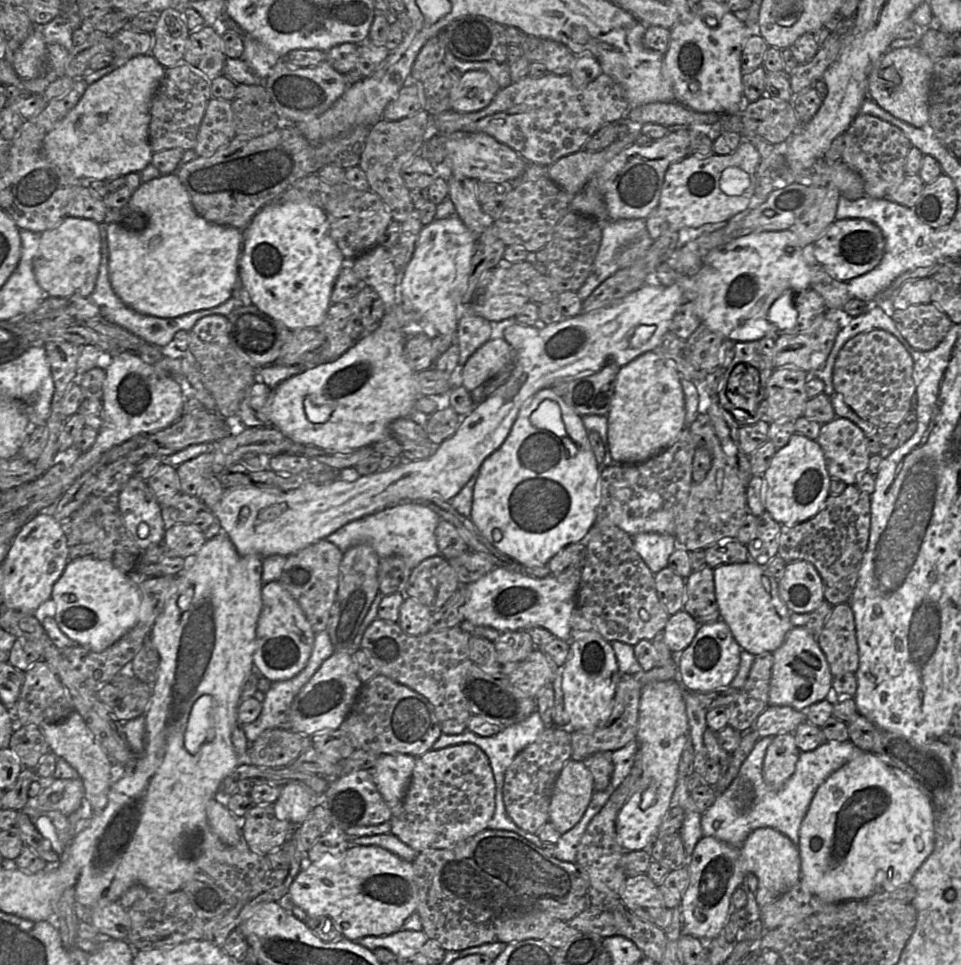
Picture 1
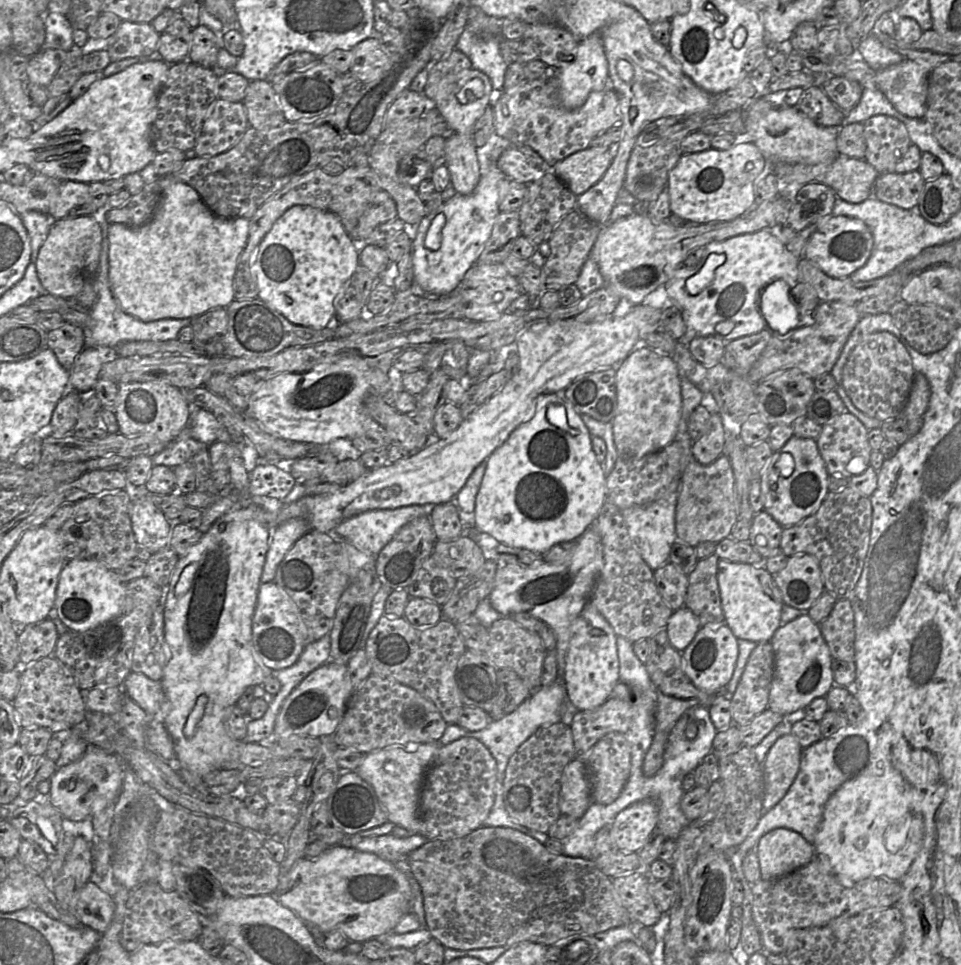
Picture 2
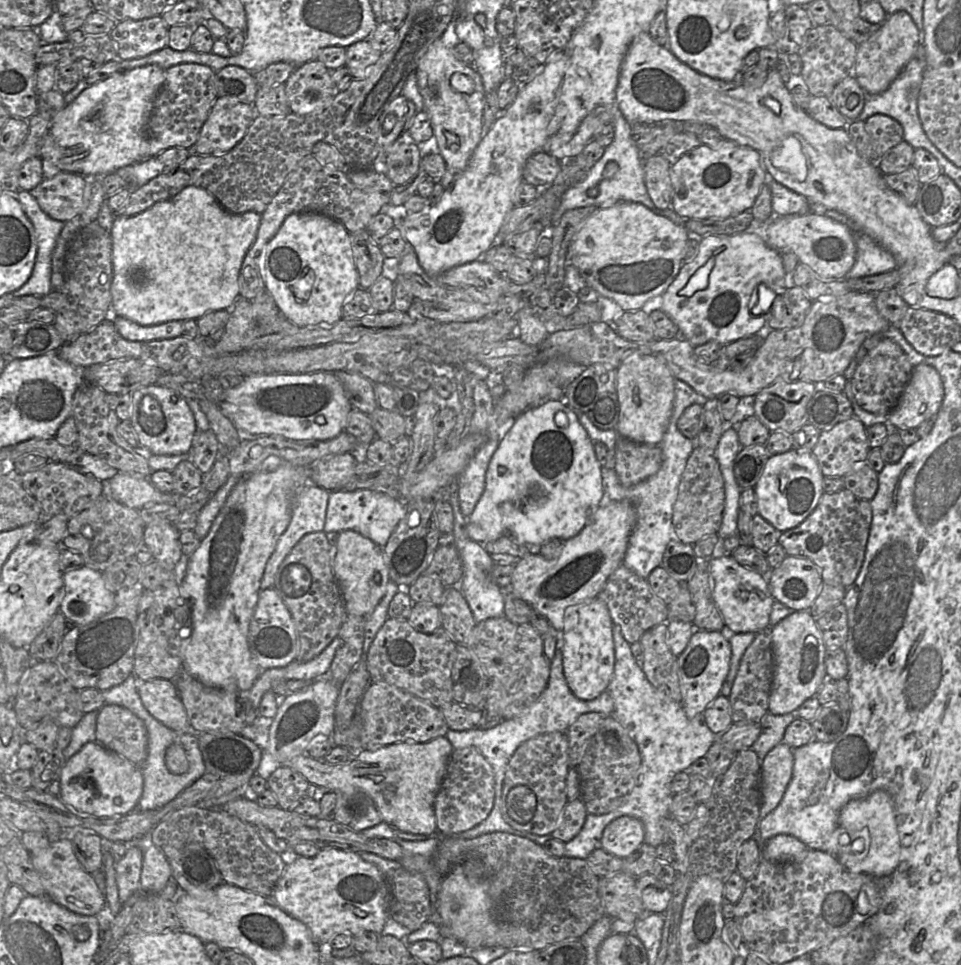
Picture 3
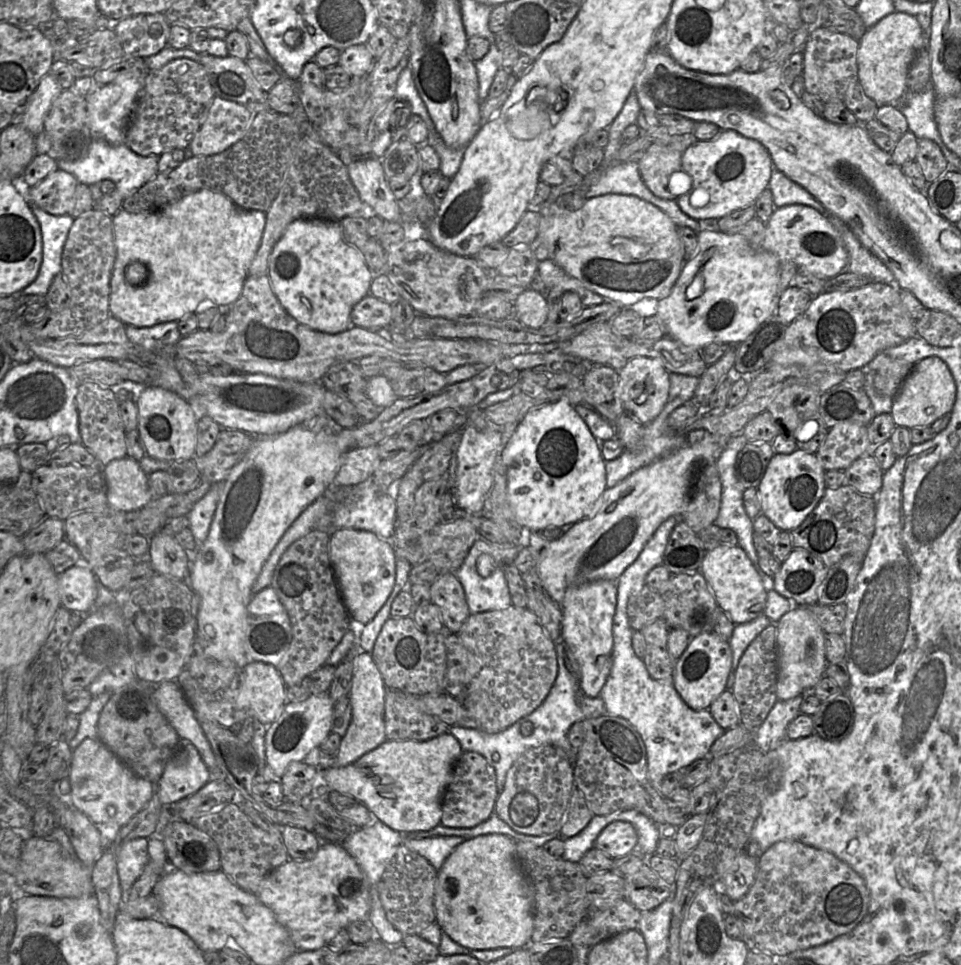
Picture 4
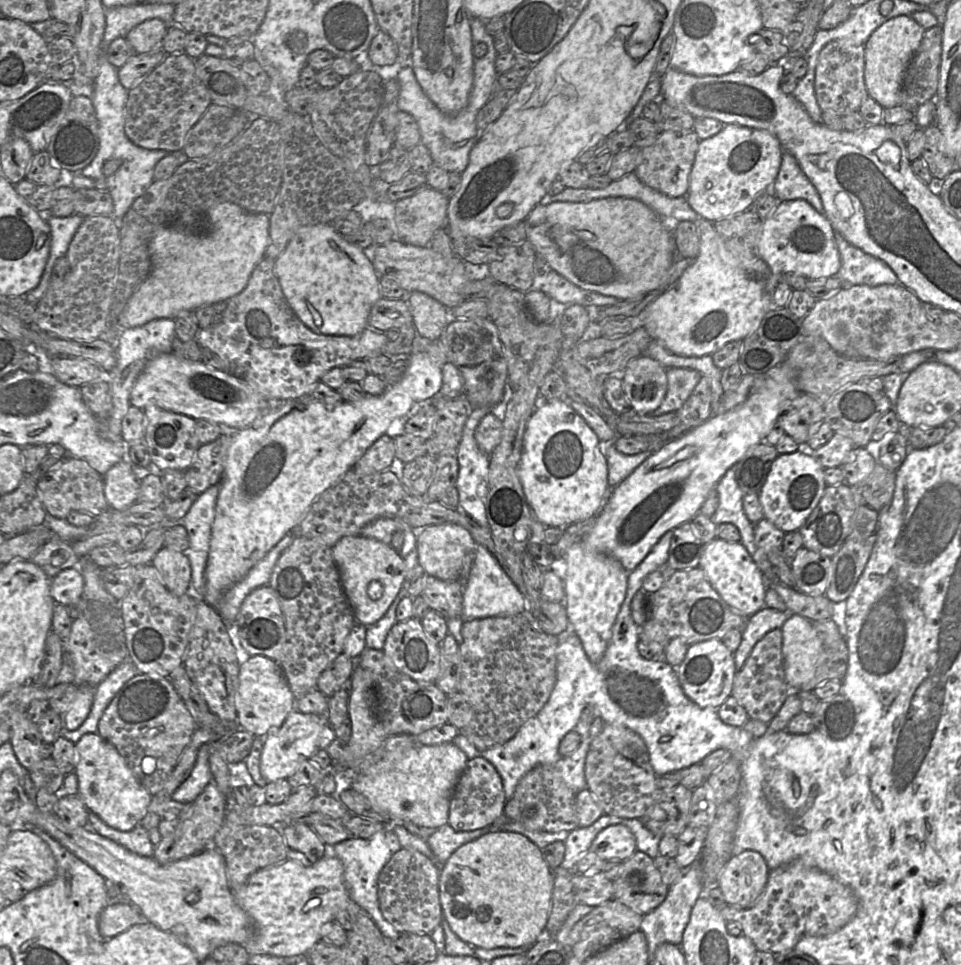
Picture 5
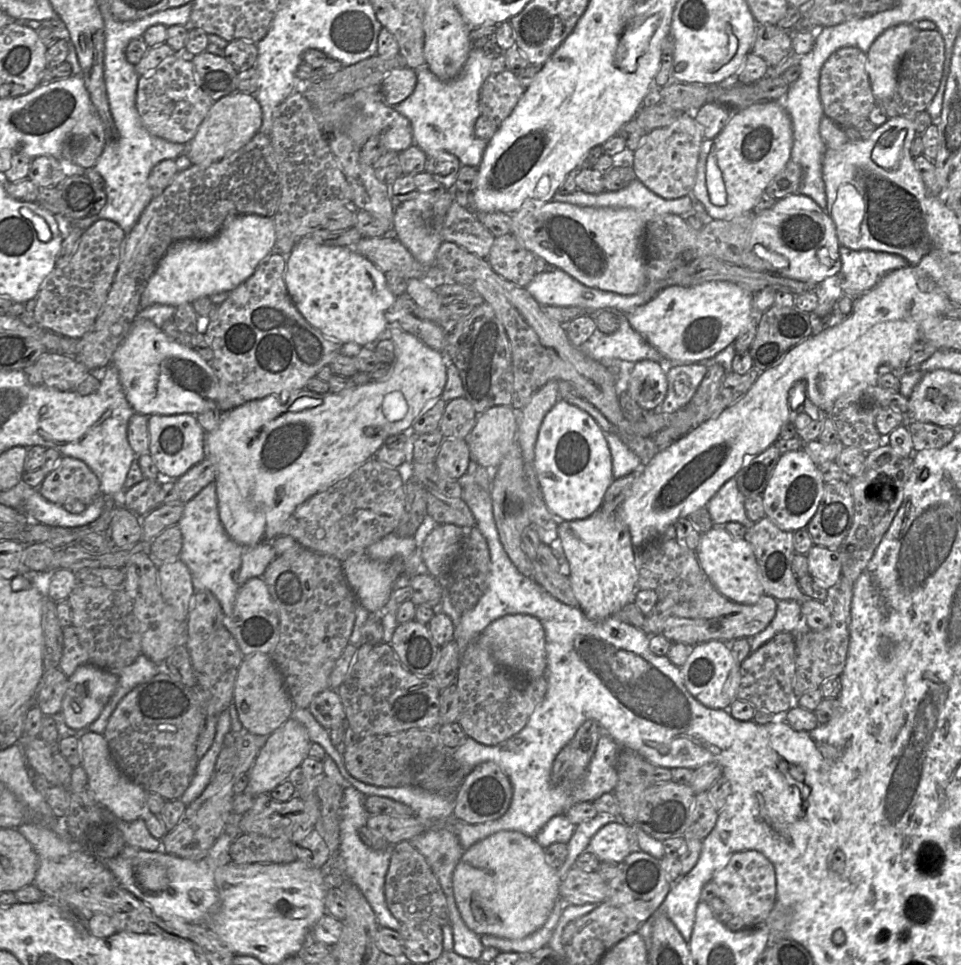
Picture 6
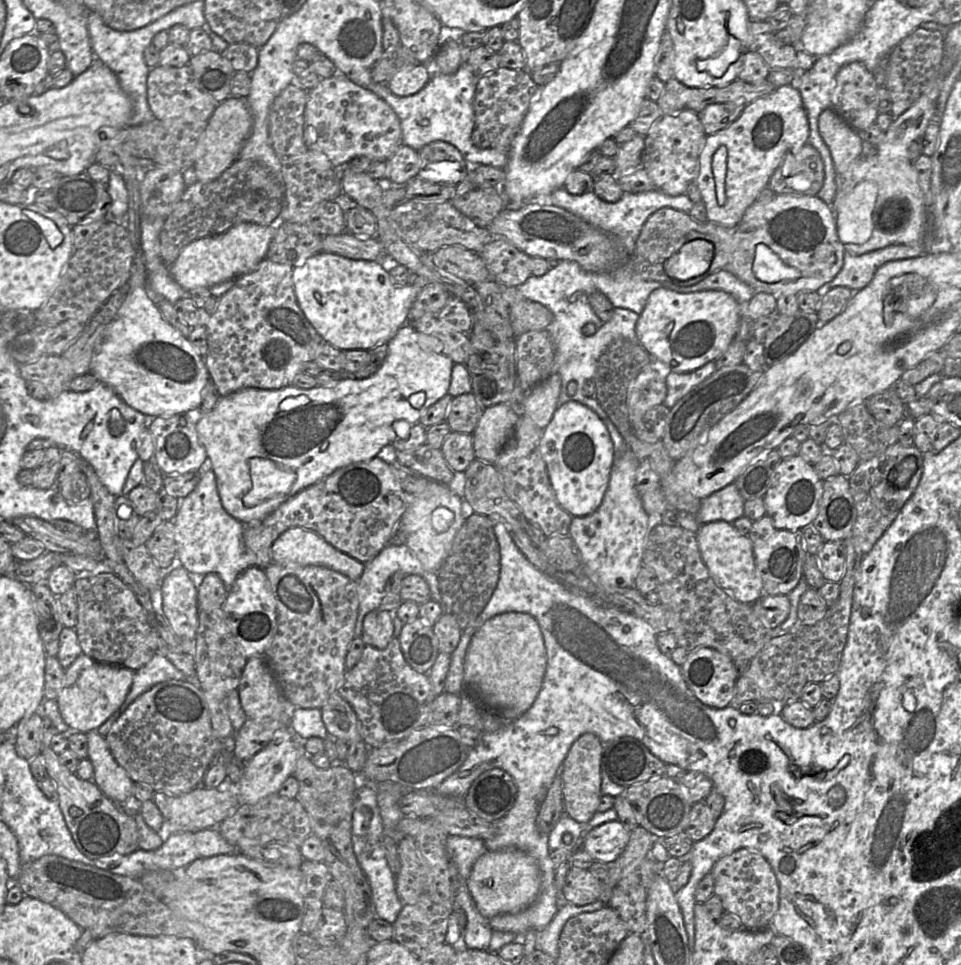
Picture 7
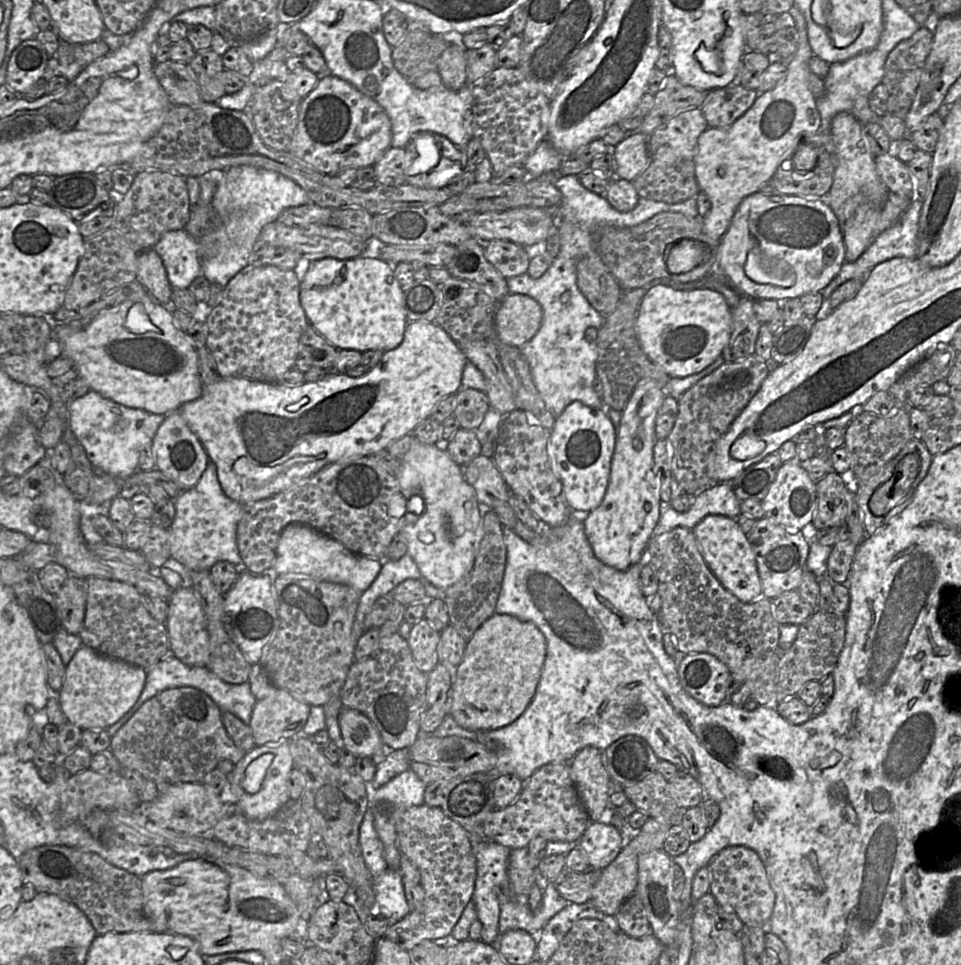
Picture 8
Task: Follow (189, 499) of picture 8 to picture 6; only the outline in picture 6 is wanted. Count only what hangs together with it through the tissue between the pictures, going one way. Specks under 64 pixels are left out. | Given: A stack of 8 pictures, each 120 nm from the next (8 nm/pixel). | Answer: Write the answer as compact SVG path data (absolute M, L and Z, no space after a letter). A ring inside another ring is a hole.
M215 482L208 484L195 497L184 504L183 514L176 525L178 525L182 534L182 548L179 559L186 564L191 573L195 592L210 591L220 602L225 616L232 613L240 587L251 578L263 577L268 565L277 557L272 543L247 546L236 543L228 536L219 518Z

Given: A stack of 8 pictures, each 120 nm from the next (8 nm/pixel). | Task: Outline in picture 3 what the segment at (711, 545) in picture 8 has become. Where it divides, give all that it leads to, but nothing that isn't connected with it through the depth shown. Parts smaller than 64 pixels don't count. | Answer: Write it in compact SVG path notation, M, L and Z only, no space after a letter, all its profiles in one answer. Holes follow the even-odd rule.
M729 553L710 557L710 574L714 599L723 617L727 633L758 633L769 626L775 599L767 575L761 575L740 565Z

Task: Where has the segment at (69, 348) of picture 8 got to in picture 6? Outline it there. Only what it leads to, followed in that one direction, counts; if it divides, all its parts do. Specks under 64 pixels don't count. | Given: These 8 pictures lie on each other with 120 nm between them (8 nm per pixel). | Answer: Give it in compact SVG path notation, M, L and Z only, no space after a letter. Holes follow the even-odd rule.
M137 318L112 355L125 397L144 416L190 414L216 408L219 382L212 368L195 351L167 336L147 319Z

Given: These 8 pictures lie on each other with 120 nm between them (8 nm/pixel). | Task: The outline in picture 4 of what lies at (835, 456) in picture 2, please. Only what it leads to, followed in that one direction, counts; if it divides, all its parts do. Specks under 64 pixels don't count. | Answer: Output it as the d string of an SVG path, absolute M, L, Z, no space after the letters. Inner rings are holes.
M848 423L830 428L815 455L824 470L845 471L871 450L867 426Z

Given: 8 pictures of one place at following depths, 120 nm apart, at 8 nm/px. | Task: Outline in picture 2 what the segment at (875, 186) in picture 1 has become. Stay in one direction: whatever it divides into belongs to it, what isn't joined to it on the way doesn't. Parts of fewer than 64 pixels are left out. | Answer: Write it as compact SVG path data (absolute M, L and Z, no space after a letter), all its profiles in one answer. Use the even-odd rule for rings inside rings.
M881 114L865 120L863 126L866 142L864 160L873 166L879 174L893 173L895 165L902 159L912 143L906 126L894 117Z

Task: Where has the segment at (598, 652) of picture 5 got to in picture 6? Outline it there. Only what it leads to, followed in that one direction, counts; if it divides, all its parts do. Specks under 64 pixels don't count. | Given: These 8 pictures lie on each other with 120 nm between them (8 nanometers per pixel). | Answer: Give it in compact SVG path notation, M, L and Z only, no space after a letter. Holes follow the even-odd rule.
M600 509L588 517L571 521L559 520L558 539L569 566L569 580L578 601L578 607L587 618L600 621L614 615L628 602L632 602L637 588L639 565L627 526L618 517L616 512L602 512Z

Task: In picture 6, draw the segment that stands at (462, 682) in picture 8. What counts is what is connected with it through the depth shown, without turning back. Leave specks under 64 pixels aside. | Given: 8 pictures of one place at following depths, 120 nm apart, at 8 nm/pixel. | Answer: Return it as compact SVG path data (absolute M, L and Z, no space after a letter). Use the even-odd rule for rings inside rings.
M509 614L498 618L479 635L477 645L487 650L500 666L523 675L527 680L547 673L544 629L540 621L532 615Z

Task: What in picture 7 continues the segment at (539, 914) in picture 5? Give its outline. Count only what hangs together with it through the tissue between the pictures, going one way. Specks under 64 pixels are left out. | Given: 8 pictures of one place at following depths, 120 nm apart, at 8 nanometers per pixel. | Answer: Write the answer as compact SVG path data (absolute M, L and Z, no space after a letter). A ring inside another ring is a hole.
M520 849L487 851L473 864L467 886L479 912L487 919L491 919L499 914L517 913L532 904L540 887L540 871L536 859Z

